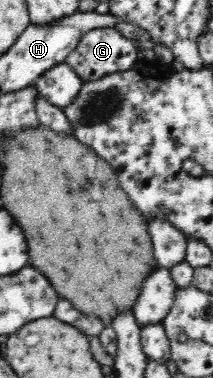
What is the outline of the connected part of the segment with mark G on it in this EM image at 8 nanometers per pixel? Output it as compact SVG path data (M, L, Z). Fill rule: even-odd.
M95 28L83 33L79 43L73 51L67 54L64 62L77 73L83 83L103 79L105 75L113 75L123 71L129 71L139 62L137 48L131 40L123 36L117 28Z

